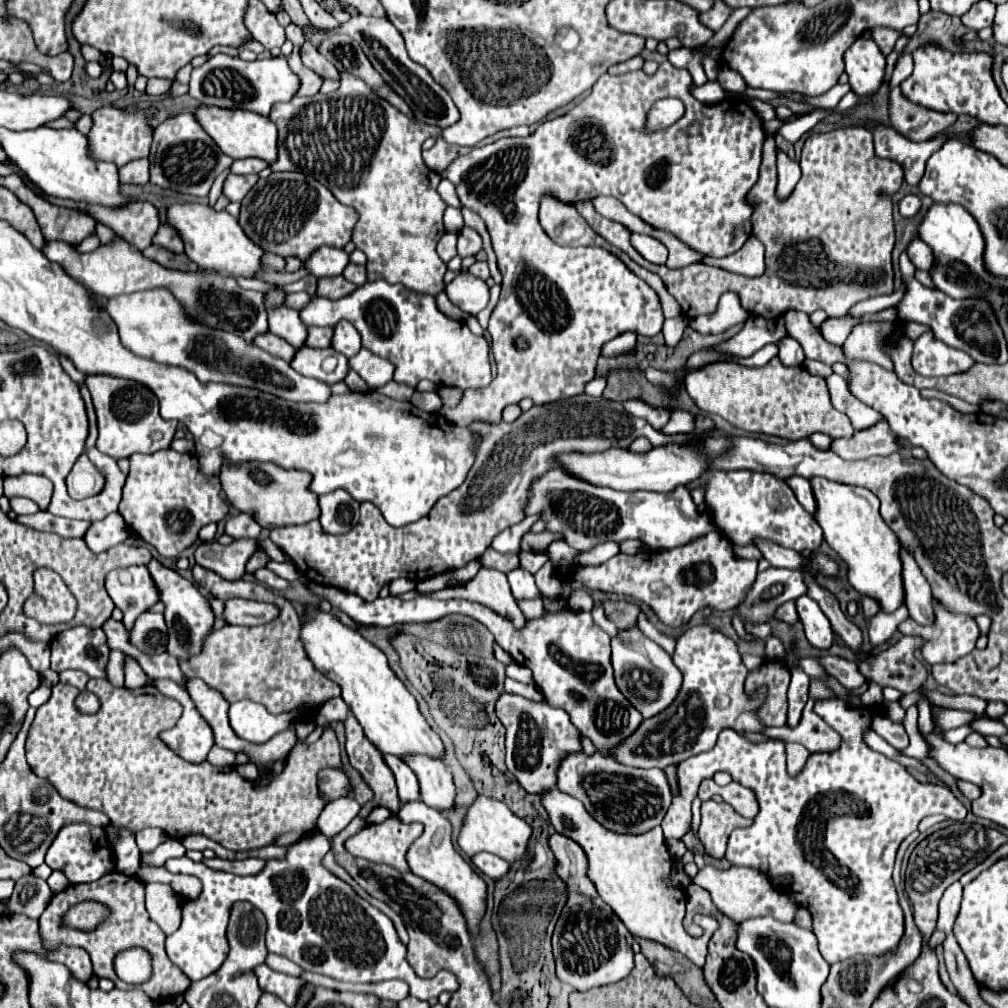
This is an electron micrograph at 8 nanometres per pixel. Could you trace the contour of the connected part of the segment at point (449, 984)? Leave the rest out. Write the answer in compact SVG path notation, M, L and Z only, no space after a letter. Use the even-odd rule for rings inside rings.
M310 832L306 838L292 844L282 860L266 860L266 866L254 876L212 870L186 856L168 860L166 868L170 872L194 874L202 880L204 888L198 902L184 902L180 930L166 936L168 958L182 968L192 982L214 974L229 952L226 931L230 908L234 902L250 902L266 916L268 952L290 958L306 972L318 972L342 982L382 982L398 978L410 986L410 996L418 1000L438 998L442 992L456 992L460 986L458 978L448 970L440 970L428 980L414 974L406 962L406 948L392 920L324 868L322 858L328 850L328 838L322 832Z

